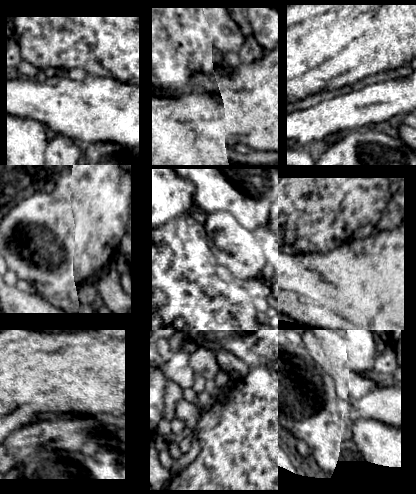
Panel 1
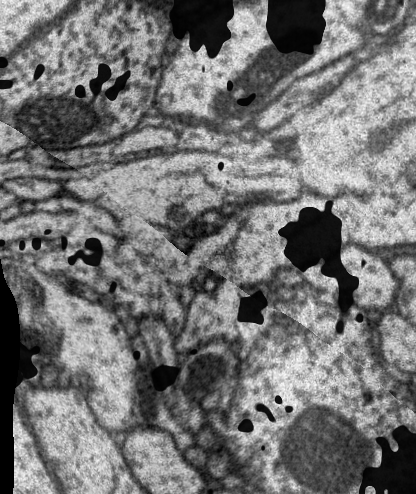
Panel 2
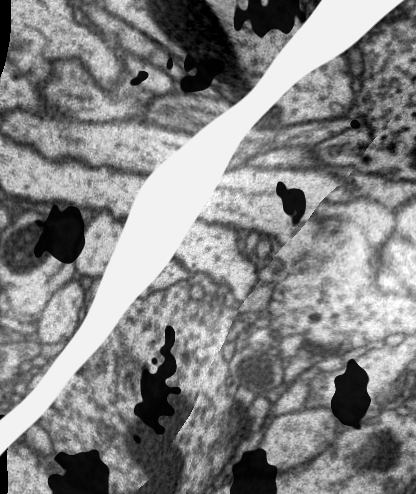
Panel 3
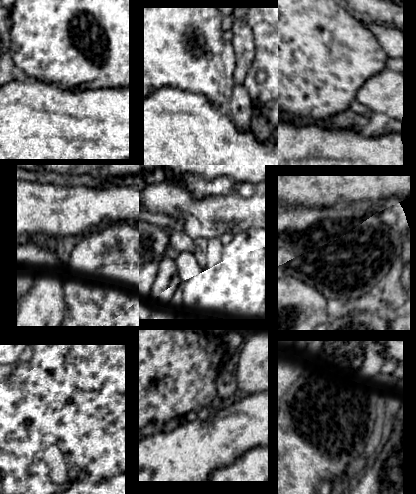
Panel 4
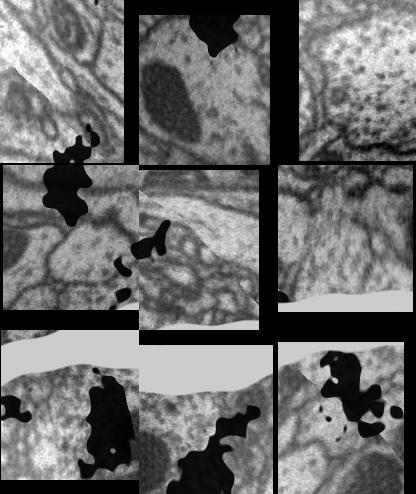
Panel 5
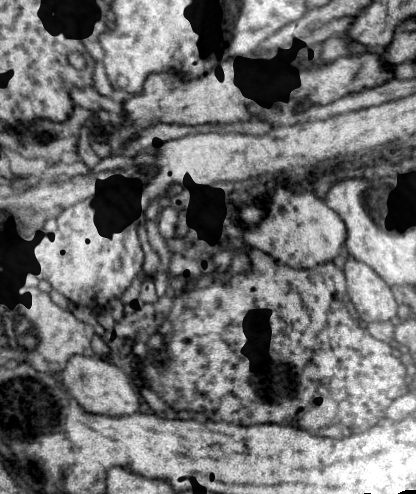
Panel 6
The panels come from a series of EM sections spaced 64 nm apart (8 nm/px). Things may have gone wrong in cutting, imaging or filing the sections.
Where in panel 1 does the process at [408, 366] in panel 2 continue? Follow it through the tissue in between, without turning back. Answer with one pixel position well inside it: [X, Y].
[236, 248]

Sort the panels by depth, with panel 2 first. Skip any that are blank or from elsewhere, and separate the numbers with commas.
2, 3, 5, 6, 4, 1

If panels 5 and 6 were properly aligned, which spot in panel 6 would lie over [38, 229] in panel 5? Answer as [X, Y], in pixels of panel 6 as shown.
[357, 189]

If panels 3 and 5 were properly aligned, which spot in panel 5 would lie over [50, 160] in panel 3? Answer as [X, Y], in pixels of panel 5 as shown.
[28, 180]

